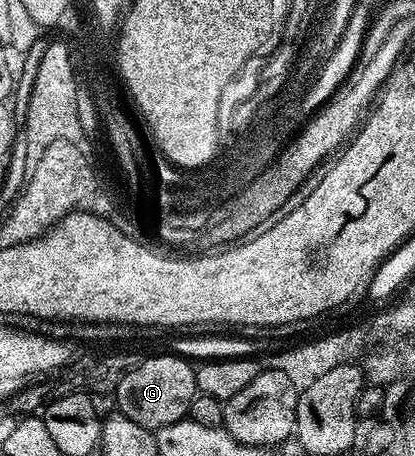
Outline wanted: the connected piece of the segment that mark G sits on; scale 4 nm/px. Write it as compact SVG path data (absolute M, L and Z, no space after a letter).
M172 353L153 355L150 359L141 359L118 381L115 390L116 410L156 433L163 425L186 418L191 401L198 394L197 373L190 360Z

